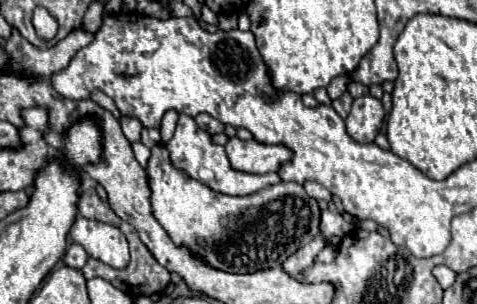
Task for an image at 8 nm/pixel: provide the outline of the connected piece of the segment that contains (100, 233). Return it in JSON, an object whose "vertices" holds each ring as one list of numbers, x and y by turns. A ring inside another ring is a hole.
{"vertices":[[77,216,69,236,73,242,81,244,91,258,97,258,113,268,125,268,129,264,127,238,111,224]]}

